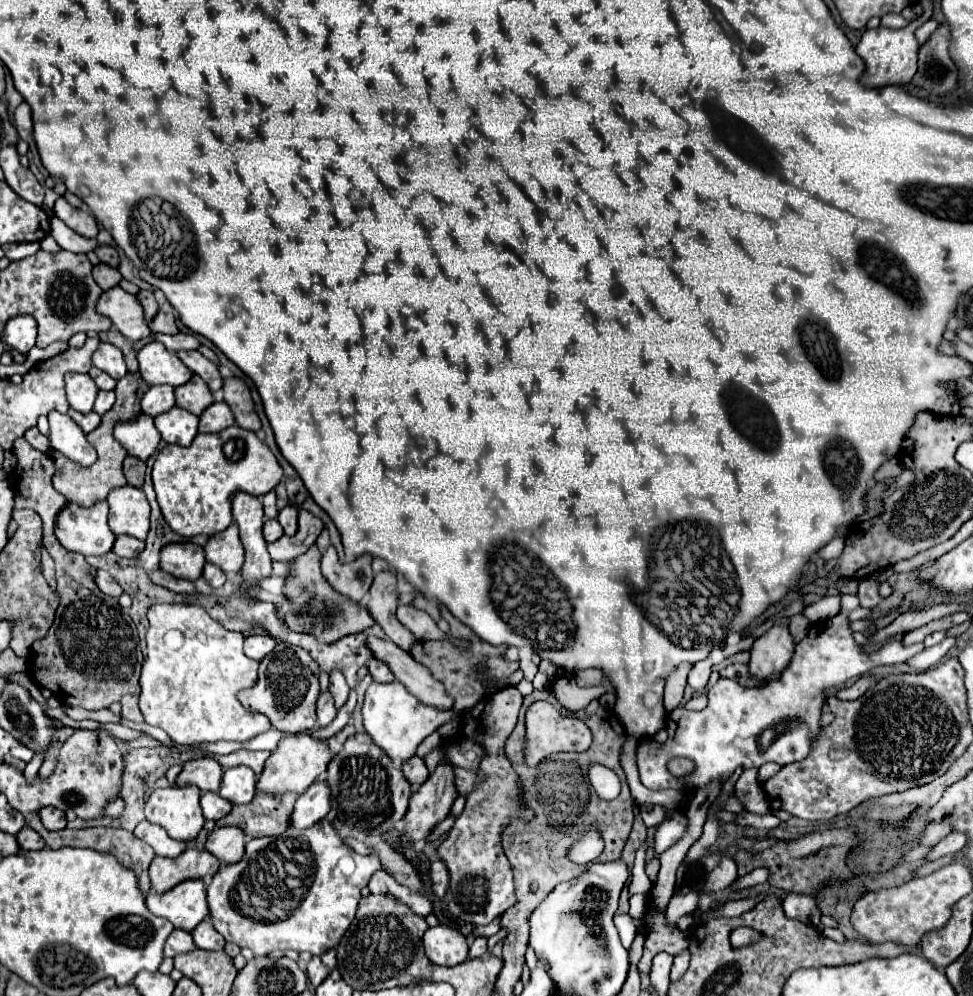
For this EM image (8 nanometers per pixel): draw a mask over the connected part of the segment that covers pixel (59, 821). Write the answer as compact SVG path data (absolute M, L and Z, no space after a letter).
M44 807L44 809L38 811L38 815L40 815L42 825L46 829L50 829L50 831L58 831L58 829L64 829L66 827L66 817L56 807Z

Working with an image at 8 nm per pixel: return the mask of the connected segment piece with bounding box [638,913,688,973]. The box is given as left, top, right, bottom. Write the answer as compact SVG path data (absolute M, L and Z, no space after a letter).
M656 913L654 925L644 943L644 955L638 963L638 969L642 973L650 973L650 963L656 953L666 951L670 955L680 955L686 949L688 949L688 937L680 929L668 929L664 923L664 913Z

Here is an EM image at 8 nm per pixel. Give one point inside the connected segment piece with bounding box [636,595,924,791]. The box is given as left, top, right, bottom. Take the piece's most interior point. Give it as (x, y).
(739, 727)

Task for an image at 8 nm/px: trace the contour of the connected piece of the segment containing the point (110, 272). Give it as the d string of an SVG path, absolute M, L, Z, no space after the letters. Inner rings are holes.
M104 263L94 265L92 277L94 277L94 281L102 287L102 291L108 291L108 289L116 287L118 281L122 279L122 275L118 273L118 269L114 269L114 267L110 267L110 265L104 265Z

